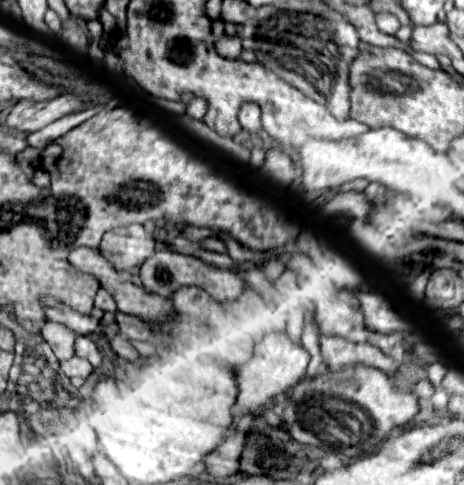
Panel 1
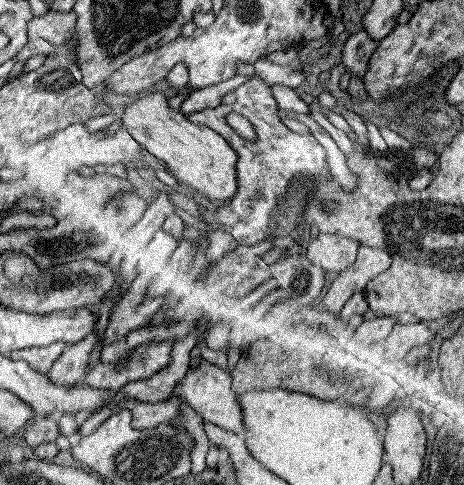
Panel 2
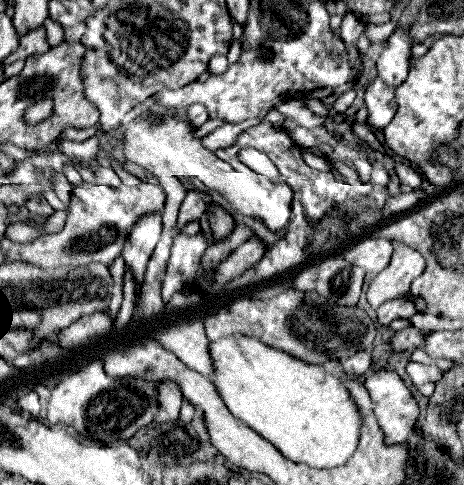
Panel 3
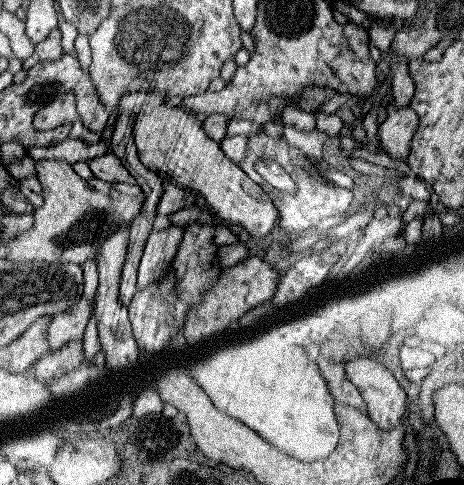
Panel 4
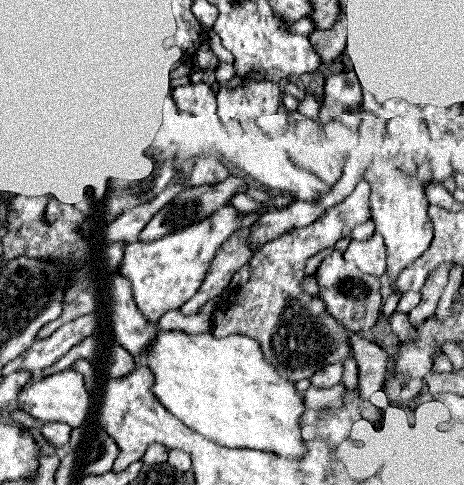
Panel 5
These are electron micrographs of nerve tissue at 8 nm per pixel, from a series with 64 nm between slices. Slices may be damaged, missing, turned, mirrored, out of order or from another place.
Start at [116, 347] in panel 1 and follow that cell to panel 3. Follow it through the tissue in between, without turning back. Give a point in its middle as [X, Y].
[360, 364]

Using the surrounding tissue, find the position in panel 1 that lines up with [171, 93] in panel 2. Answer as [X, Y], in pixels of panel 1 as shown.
[252, 139]

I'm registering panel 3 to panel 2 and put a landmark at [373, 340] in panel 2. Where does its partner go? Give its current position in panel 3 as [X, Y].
[414, 342]

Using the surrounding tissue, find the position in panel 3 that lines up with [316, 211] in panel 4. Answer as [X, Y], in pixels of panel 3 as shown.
[335, 190]

